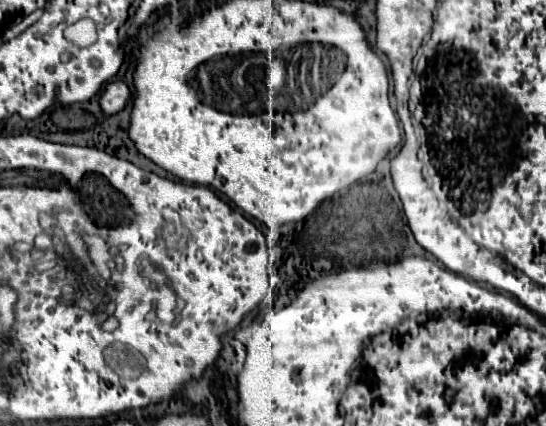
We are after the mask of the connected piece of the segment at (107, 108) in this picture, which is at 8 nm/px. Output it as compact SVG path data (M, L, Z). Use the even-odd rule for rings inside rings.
M111 82L103 90L103 94L99 98L99 106L105 114L117 114L119 110L123 110L127 100L129 100L127 84L125 82Z

